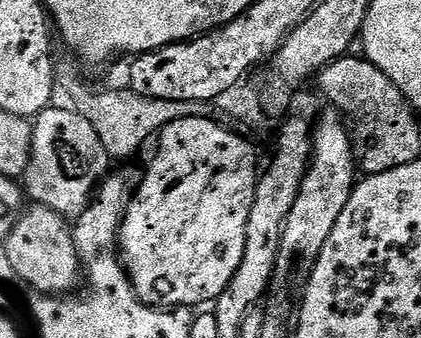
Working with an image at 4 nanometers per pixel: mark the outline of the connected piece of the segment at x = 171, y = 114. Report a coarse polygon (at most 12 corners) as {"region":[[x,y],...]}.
{"region":[[80,59],[53,60],[50,106],[84,117],[116,161],[214,103],[93,93]]}

